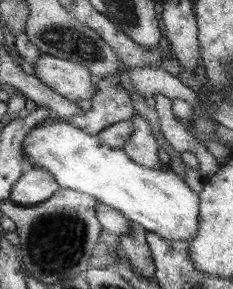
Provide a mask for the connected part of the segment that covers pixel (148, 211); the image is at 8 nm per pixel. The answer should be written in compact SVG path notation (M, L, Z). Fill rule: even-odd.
M51 121L41 123L29 131L22 145L22 154L27 154L29 167L49 170L60 188L73 188L95 196L97 201L120 211L126 219L137 223L146 232L163 237L165 240L190 242L200 230L200 194L189 188L185 180L171 168L163 165L161 168L148 168L137 164L123 148L114 148L99 139L99 135L89 135L71 123Z

